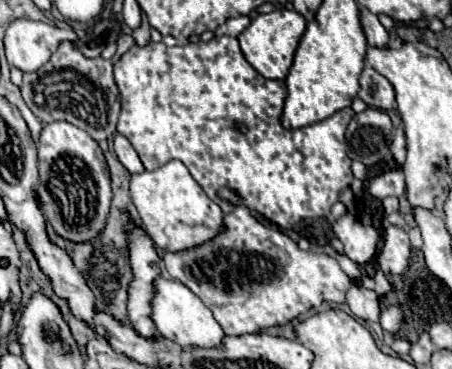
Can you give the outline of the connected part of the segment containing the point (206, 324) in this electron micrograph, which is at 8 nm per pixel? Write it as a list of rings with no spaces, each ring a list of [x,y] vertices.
[[[158,278],[156,282],[156,296],[152,300],[152,320],[158,328],[158,332],[180,346],[194,346],[194,348],[218,348],[224,340],[222,326],[210,316],[210,310],[194,296],[184,284],[178,284],[176,280]]]

